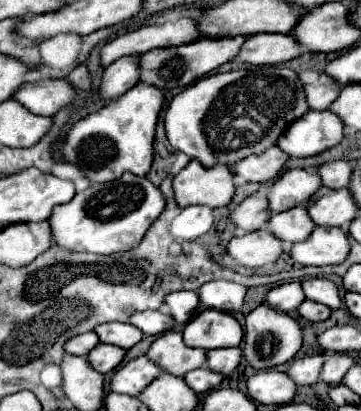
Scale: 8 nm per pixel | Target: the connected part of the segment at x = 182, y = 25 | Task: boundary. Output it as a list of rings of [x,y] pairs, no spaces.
[[[178,18],[176,22],[142,26],[136,32],[128,32],[124,36],[110,40],[102,48],[100,60],[102,60],[102,66],[108,66],[122,56],[144,54],[154,48],[190,44],[198,38],[200,38],[200,32],[198,32],[198,22],[194,18]]]

